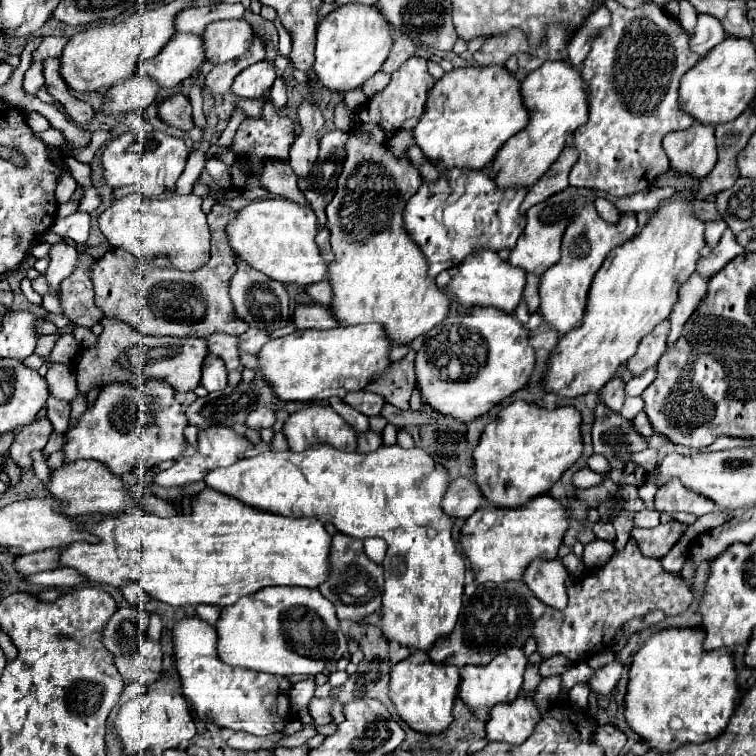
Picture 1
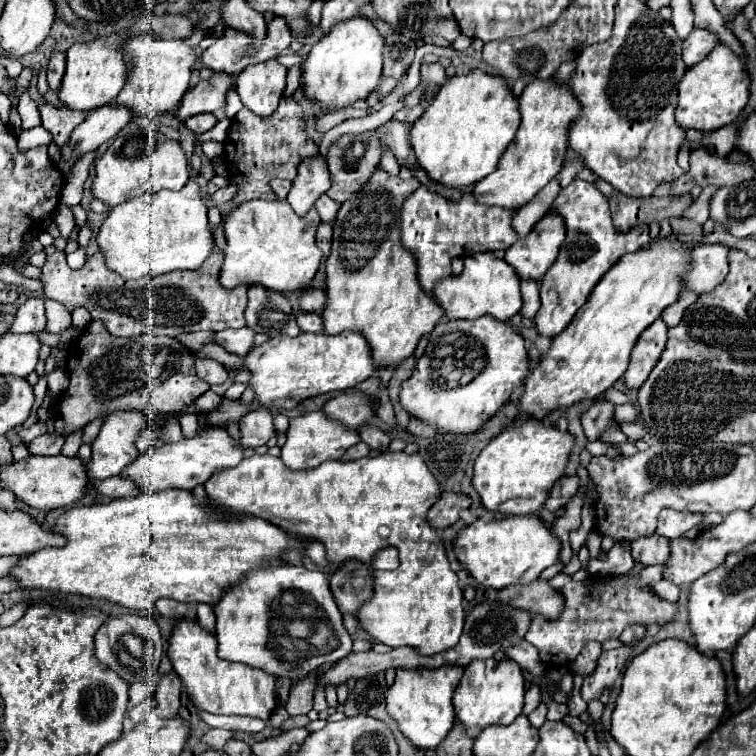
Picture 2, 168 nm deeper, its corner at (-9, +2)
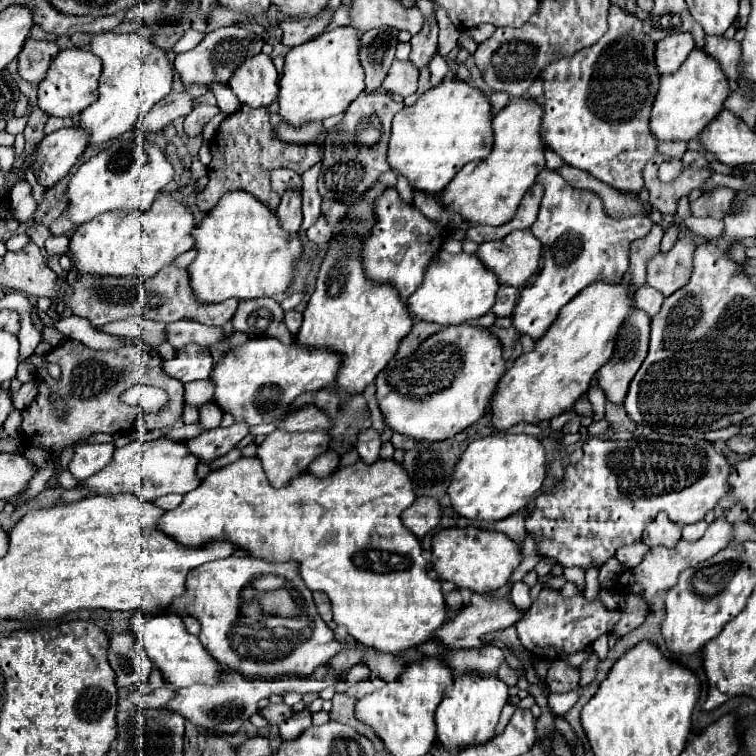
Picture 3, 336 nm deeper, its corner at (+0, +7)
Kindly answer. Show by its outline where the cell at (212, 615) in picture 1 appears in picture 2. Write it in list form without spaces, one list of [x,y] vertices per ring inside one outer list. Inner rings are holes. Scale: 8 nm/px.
[[[198,604],[198,610],[196,610],[196,620],[198,620],[198,624],[200,624],[204,630],[214,632],[216,616],[214,616],[212,606],[208,606],[208,604]]]

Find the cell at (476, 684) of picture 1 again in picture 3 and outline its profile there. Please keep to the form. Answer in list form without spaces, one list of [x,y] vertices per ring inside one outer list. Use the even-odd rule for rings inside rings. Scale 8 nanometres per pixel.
[[[465,671],[447,687],[443,701],[437,707],[437,739],[451,751],[459,751],[473,743],[485,743],[495,735],[495,727],[501,715],[501,709],[509,701],[509,685],[503,683],[495,673],[475,673]]]

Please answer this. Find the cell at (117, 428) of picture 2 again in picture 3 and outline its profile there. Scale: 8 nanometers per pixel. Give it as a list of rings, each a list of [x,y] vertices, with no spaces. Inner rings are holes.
[[[81,443],[75,447],[75,455],[69,461],[69,471],[77,481],[85,481],[91,475],[99,473],[113,459],[115,445],[113,443]]]

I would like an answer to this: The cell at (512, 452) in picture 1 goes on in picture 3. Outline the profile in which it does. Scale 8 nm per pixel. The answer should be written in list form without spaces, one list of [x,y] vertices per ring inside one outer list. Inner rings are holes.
[[[489,435],[475,439],[463,451],[453,471],[453,483],[447,493],[453,509],[467,519],[503,519],[519,509],[527,507],[547,477],[545,469],[545,447],[533,435]]]

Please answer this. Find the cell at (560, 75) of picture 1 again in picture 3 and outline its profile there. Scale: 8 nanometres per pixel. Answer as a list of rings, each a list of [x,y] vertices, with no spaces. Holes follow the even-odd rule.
[[[511,97],[507,107],[503,107],[493,117],[495,143],[491,155],[479,163],[465,165],[441,193],[441,203],[475,225],[499,225],[513,219],[523,195],[537,181],[537,175],[545,169],[545,143],[541,139],[541,123],[543,109],[539,107],[537,99]]]

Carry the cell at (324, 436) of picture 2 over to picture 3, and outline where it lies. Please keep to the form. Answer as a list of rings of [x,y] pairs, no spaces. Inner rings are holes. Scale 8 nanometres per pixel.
[[[275,429],[271,435],[267,435],[267,439],[259,445],[259,451],[257,451],[257,457],[261,459],[263,463],[263,469],[267,473],[267,479],[271,481],[273,487],[281,487],[287,483],[289,477],[295,477],[299,473],[303,473],[309,463],[327,451],[329,447],[329,433],[325,431],[297,431],[297,433],[289,433],[289,431],[283,431],[283,429]]]

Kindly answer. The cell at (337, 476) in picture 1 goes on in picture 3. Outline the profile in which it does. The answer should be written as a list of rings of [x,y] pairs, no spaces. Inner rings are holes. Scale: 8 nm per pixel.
[[[241,457],[231,465],[211,471],[195,491],[183,497],[177,509],[161,517],[159,527],[179,543],[189,543],[193,547],[213,539],[229,539],[255,557],[275,561],[295,559],[305,585],[311,591],[325,591],[329,595],[333,621],[337,625],[343,625],[349,635],[363,645],[399,653],[433,639],[435,631],[447,621],[447,605],[441,591],[443,581],[429,577],[423,547],[401,521],[401,513],[415,499],[413,483],[405,467],[395,459],[377,459],[371,465],[359,461],[339,467],[327,477],[305,471],[277,489],[267,481],[257,457]]]

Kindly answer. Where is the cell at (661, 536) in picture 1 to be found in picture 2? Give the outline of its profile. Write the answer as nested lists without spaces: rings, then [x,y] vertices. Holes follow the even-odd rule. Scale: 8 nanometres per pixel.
[[[652,534],[648,538],[638,538],[636,542],[630,544],[632,548],[632,558],[634,562],[640,562],[644,566],[652,566],[652,564],[666,564],[670,558],[670,546],[668,540]]]

